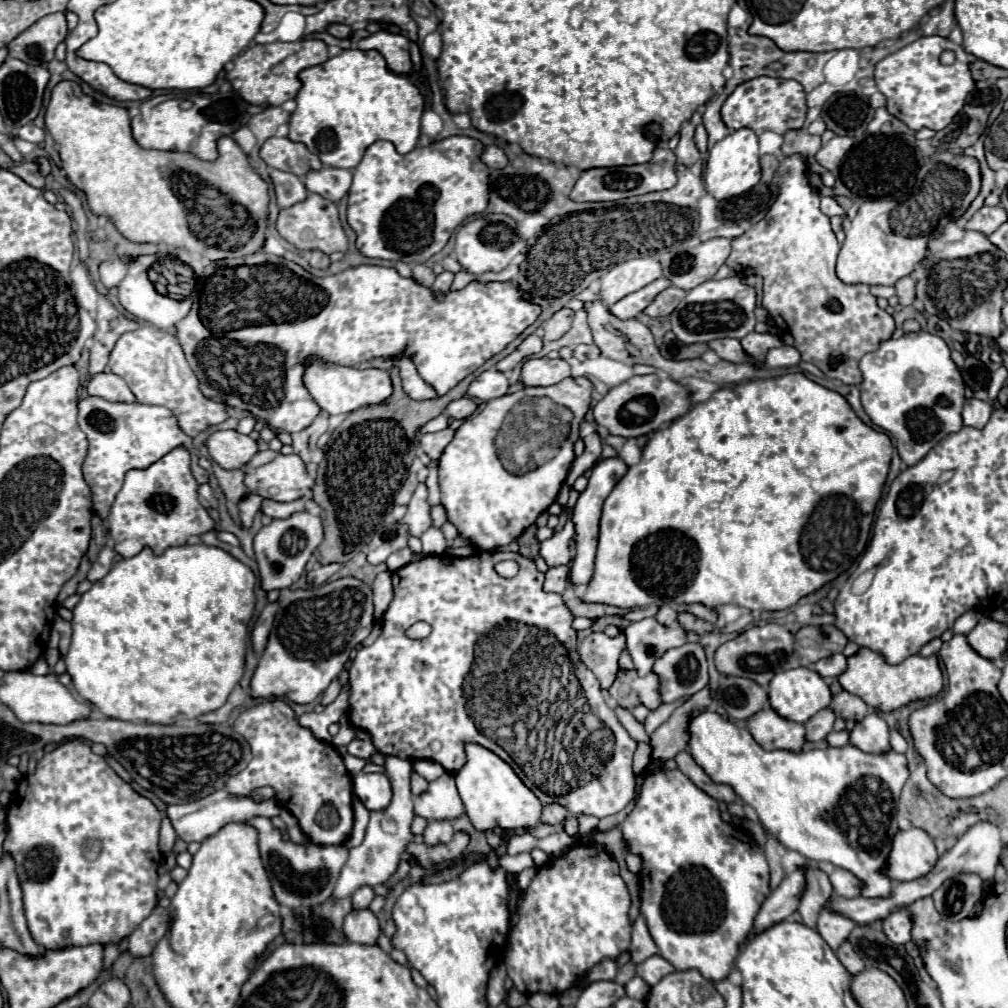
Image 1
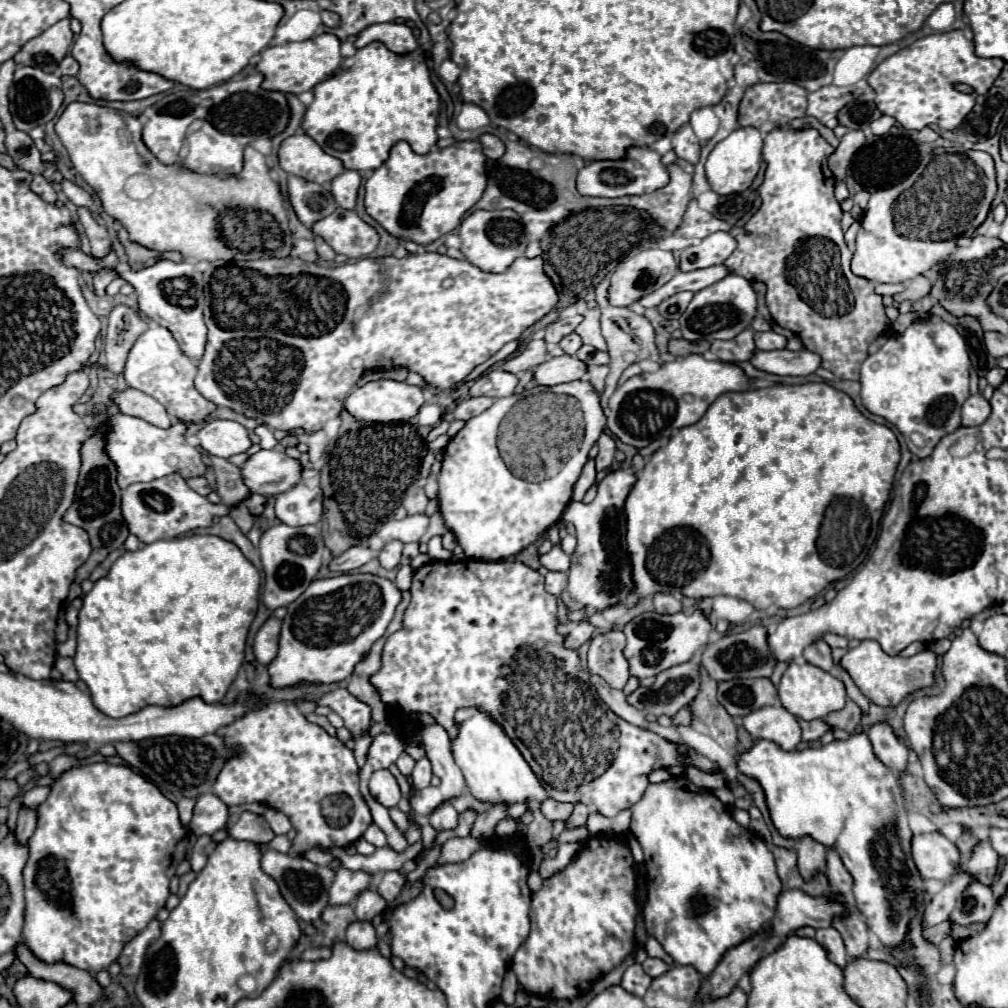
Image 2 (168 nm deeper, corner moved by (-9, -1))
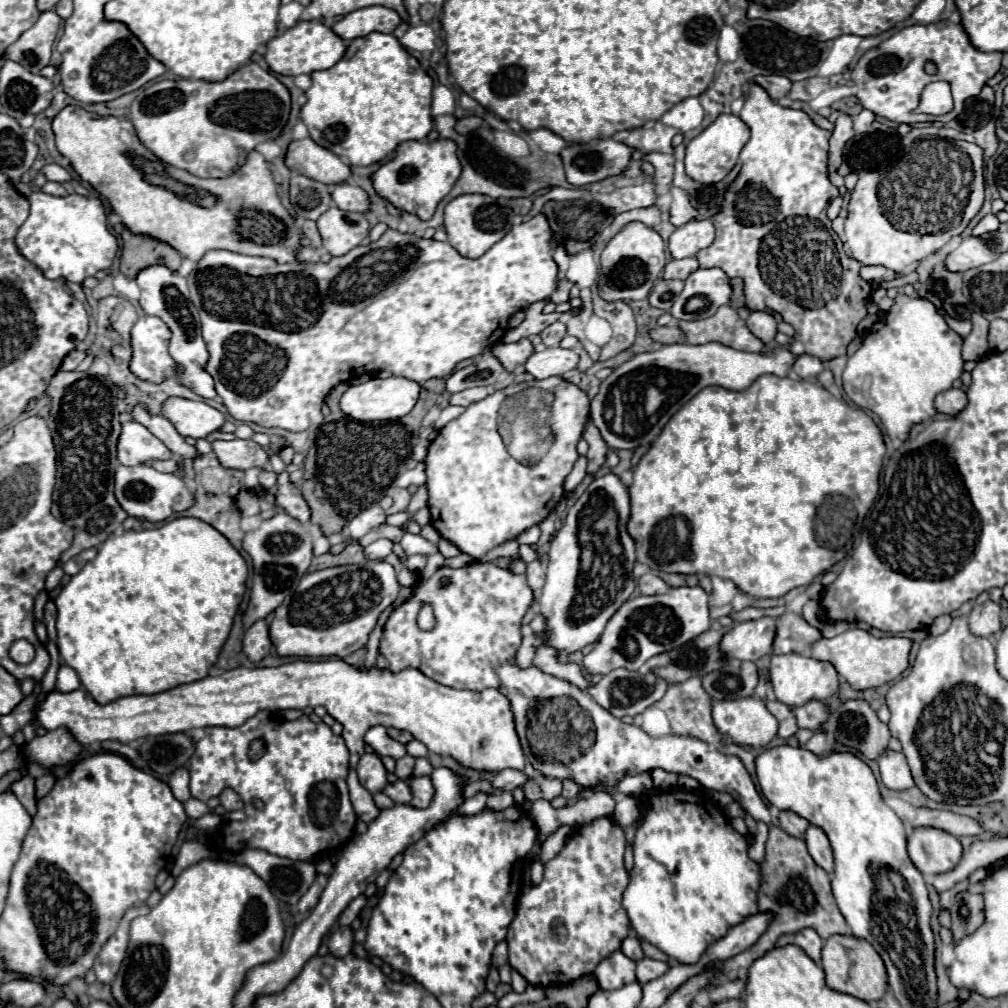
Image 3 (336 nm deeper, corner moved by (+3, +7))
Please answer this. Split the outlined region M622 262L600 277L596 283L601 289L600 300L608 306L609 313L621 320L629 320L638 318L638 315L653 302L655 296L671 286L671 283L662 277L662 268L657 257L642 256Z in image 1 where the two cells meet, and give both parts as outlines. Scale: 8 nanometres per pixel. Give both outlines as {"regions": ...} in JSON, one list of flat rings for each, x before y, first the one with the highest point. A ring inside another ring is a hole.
{"regions":[[[642,256,622,262,596,281,601,289,600,300,606,306,617,303,623,297,643,289,663,276,657,257]],[[661,276,660,279,656,279,656,281,643,287,643,289,635,291,635,293,623,297,617,303,608,306,608,311,611,315,621,320,638,318,638,315,642,314,642,311,653,302,655,296,669,286,671,286,671,283]]]}

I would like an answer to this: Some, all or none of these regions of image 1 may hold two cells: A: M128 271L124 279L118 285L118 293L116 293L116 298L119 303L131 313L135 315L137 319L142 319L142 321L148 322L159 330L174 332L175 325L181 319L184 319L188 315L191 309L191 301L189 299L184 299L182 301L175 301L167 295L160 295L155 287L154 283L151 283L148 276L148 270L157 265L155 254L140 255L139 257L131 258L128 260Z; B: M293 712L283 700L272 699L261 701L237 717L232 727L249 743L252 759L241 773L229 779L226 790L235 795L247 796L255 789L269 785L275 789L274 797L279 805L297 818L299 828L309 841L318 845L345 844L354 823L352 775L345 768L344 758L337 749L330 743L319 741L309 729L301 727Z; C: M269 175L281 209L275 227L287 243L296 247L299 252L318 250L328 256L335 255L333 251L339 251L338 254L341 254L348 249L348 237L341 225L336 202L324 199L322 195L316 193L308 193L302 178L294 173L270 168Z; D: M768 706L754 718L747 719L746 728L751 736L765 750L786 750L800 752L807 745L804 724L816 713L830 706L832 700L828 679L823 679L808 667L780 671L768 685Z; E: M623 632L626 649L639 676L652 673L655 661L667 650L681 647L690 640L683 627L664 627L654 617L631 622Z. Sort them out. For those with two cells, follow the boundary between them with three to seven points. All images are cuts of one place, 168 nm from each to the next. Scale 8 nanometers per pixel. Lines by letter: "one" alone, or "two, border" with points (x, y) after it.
A: one
B: one
C: two, border (308, 194), (301, 200), (281, 209)
D: two, border (769, 704), (781, 716), (803, 724)
E: one

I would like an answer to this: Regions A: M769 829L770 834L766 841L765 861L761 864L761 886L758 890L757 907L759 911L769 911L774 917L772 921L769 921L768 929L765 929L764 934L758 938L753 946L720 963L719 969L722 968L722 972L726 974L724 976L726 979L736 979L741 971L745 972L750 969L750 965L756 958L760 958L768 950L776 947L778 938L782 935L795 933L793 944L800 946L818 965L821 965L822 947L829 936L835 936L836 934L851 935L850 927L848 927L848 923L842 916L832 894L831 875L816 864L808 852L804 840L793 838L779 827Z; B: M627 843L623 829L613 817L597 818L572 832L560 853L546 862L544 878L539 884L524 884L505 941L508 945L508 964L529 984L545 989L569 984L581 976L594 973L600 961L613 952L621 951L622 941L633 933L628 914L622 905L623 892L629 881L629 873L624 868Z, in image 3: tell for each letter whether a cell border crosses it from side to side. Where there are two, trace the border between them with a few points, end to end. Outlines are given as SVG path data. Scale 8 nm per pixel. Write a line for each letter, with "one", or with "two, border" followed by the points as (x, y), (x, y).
A: two, border (794, 932), (804, 927), (811, 927), (824, 940)
B: one

